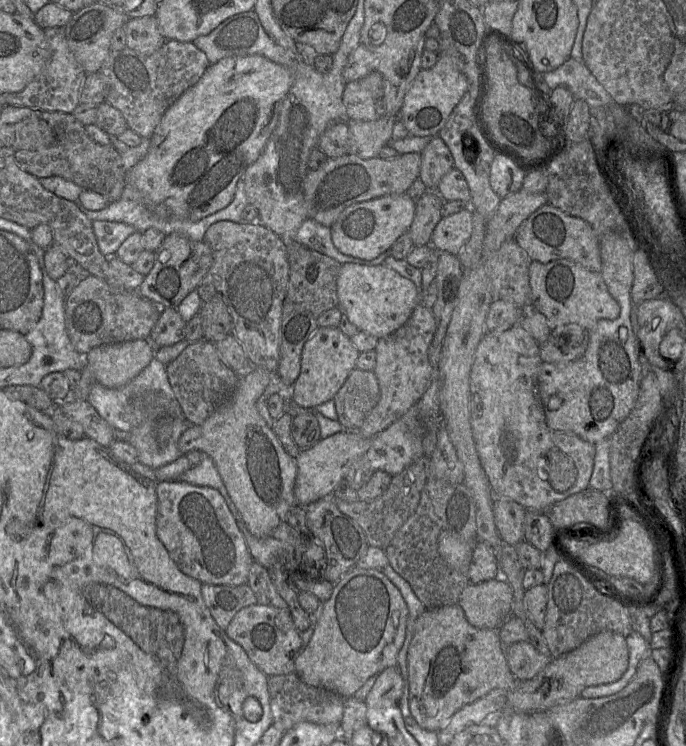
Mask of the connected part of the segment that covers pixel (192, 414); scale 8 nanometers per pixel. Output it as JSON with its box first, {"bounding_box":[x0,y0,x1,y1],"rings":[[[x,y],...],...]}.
{"bounding_box":[166,340,240,425],"rings":[[[198,340],[189,343],[181,354],[166,365],[169,383],[190,425],[201,425],[216,409],[233,396],[240,377],[224,364],[215,343]]]}

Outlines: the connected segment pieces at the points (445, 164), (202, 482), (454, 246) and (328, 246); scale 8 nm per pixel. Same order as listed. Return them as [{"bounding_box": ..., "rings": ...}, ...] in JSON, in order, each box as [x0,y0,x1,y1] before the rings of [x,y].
[{"bounding_box":[419,136,454,190],"rings":[[[433,136],[421,154],[419,177],[427,190],[436,190],[442,177],[454,167],[453,156],[439,136]]]},{"bounding_box":[179,453,242,524],"rings":[[[206,453],[201,454],[201,461],[199,465],[191,467],[189,470],[183,473],[179,477],[179,481],[184,481],[195,486],[216,489],[224,498],[236,521],[236,524],[238,524],[238,522],[242,522],[241,516],[232,503],[221,477],[214,466],[213,460]]]},{"bounding_box":[430,208,473,255],"rings":[[[472,208],[443,216],[436,225],[430,245],[439,252],[458,255],[471,236],[473,229]]]},{"bounding_box":[293,219,390,265],"rings":[[[306,219],[298,229],[293,240],[309,249],[325,254],[340,264],[355,263],[362,265],[379,265],[390,256],[390,249],[372,260],[364,260],[341,253],[333,244],[330,227],[318,223],[313,219]]]}]

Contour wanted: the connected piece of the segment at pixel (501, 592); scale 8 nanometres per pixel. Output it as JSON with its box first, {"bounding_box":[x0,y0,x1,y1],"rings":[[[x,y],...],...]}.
{"bounding_box":[457,577,513,629],"rings":[[[503,577],[469,584],[461,592],[457,604],[465,613],[468,622],[479,629],[498,629],[511,615],[513,592]]]}

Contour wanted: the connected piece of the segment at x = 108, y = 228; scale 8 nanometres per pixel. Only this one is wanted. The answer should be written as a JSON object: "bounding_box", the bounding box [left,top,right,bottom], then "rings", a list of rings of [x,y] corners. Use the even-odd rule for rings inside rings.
{"bounding_box":[94,220,136,258],"rings":[[[94,220],[94,234],[102,254],[110,258],[136,229],[123,222]]]}

